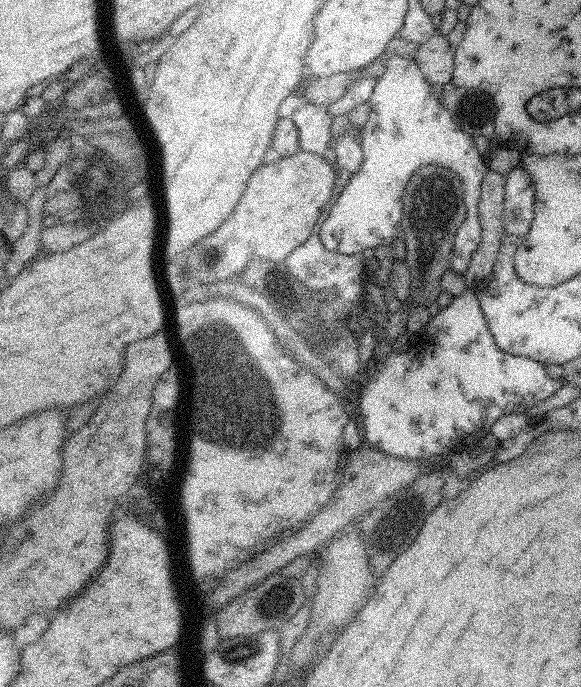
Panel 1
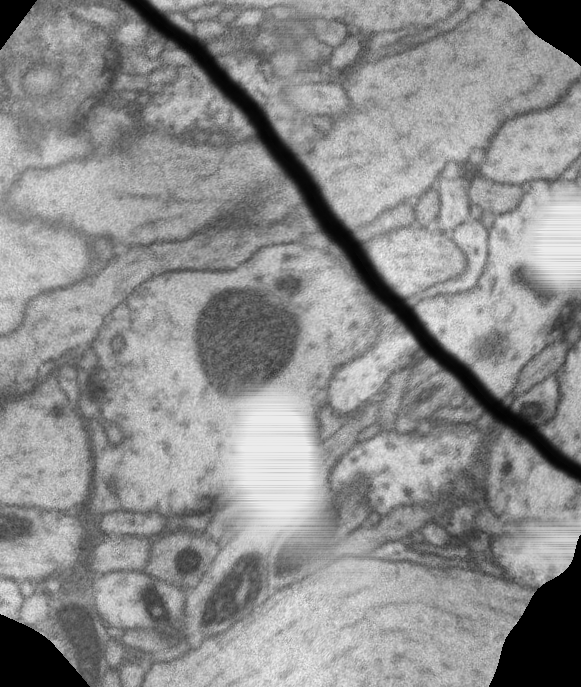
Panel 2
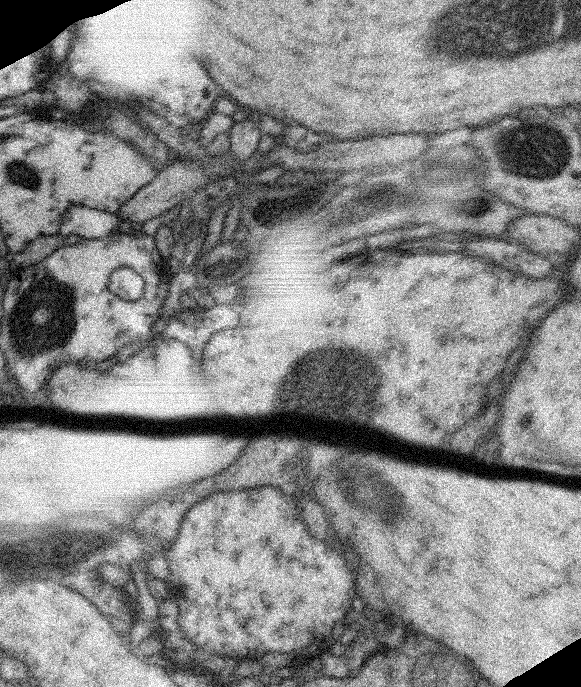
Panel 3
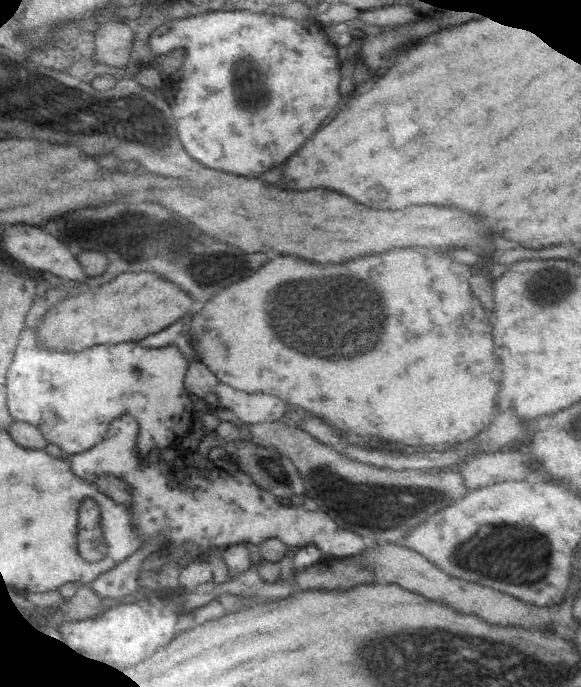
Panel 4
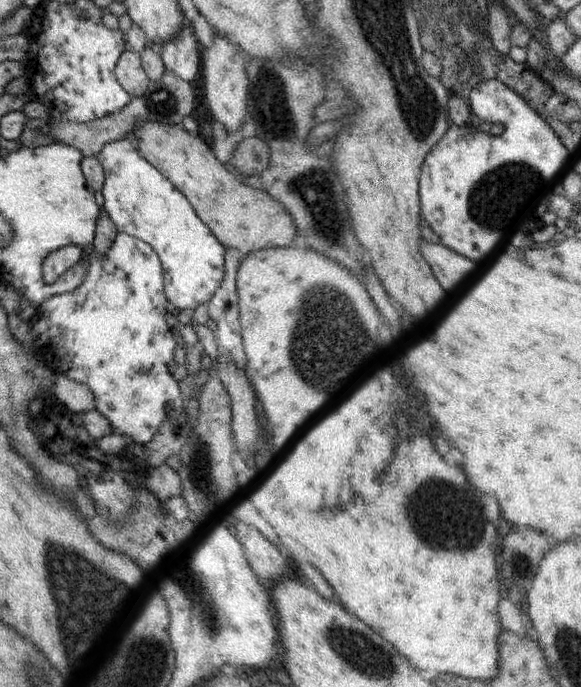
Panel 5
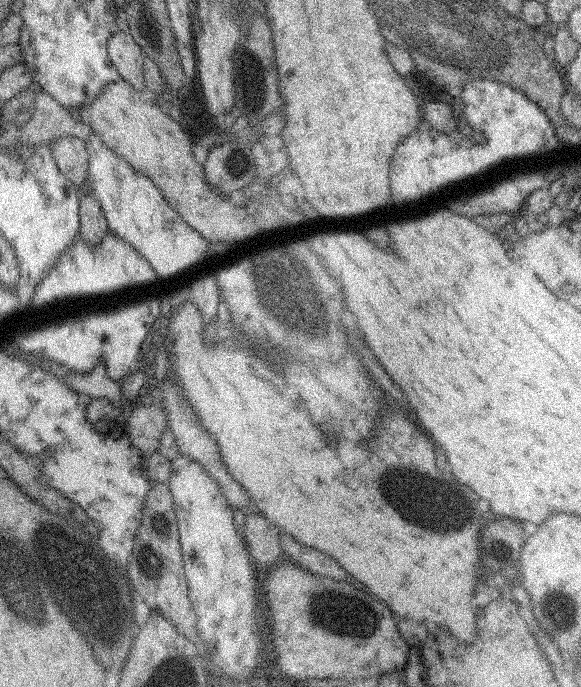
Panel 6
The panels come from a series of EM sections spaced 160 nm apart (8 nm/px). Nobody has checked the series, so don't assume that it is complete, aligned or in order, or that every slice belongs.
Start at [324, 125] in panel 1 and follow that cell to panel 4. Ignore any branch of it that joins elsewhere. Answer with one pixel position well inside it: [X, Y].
[33, 247]

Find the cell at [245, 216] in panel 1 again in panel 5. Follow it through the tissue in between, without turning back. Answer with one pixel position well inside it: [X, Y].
[240, 218]

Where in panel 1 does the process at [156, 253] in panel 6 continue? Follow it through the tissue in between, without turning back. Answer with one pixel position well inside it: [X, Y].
[408, 129]

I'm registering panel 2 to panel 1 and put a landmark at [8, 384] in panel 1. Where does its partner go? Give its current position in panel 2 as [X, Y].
[21, 202]

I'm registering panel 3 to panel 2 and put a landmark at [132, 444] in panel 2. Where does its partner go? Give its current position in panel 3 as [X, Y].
[495, 345]

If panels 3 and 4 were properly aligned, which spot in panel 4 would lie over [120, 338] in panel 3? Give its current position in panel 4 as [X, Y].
[130, 366]

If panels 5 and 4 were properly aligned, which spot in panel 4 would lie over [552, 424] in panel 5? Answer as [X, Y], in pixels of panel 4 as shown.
[525, 170]

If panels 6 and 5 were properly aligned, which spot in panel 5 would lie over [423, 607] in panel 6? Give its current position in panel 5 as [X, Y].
[418, 641]

